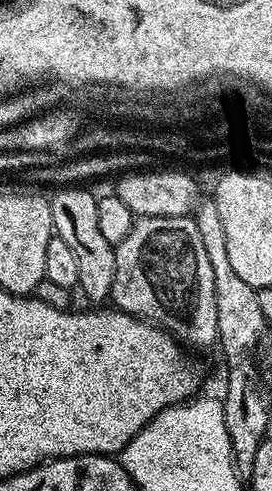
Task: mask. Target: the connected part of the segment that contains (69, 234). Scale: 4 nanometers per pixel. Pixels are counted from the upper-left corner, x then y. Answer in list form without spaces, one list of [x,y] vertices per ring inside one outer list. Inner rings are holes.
[[[74,185],[78,186],[66,186],[63,190],[58,190],[55,194],[51,193],[49,195],[54,233],[56,237],[71,246],[72,253],[75,254],[76,260],[78,260],[80,280],[77,289],[79,291],[83,290],[94,301],[91,303],[102,304],[109,299],[110,289],[116,276],[114,247],[110,246],[108,240],[104,240],[103,234],[100,233],[100,223],[96,212],[99,195],[97,193],[93,194],[90,190],[85,190],[82,187],[85,185]]]

